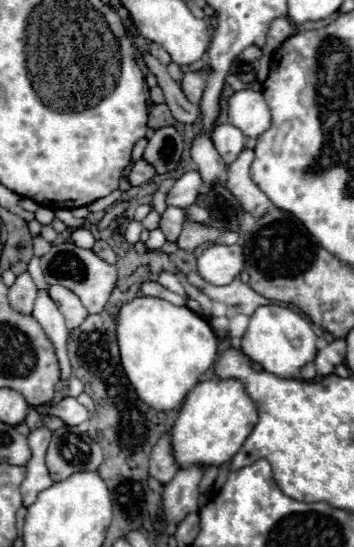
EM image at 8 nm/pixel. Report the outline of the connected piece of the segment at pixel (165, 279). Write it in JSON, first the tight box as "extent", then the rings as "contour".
{"extent":[158,272,186,296],"contour":[[[160,272],[160,274],[158,274],[158,282],[160,282],[162,286],[166,286],[168,290],[172,290],[172,292],[180,294],[180,296],[186,296],[186,294],[184,294],[182,284],[178,282],[178,278],[176,278],[174,274],[170,274],[170,272]]]}

